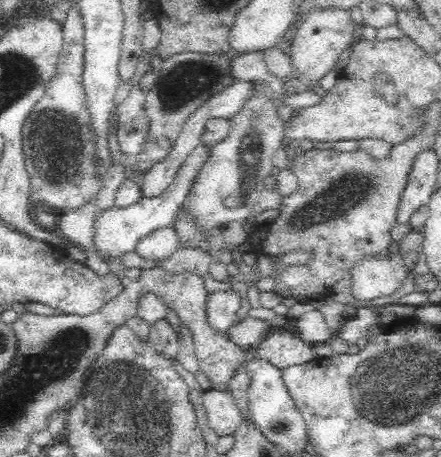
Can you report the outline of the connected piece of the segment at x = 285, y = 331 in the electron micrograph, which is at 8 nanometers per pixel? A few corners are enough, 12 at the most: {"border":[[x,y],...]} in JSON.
{"border":[[295,321],[272,327],[255,349],[279,369],[320,358]]}

